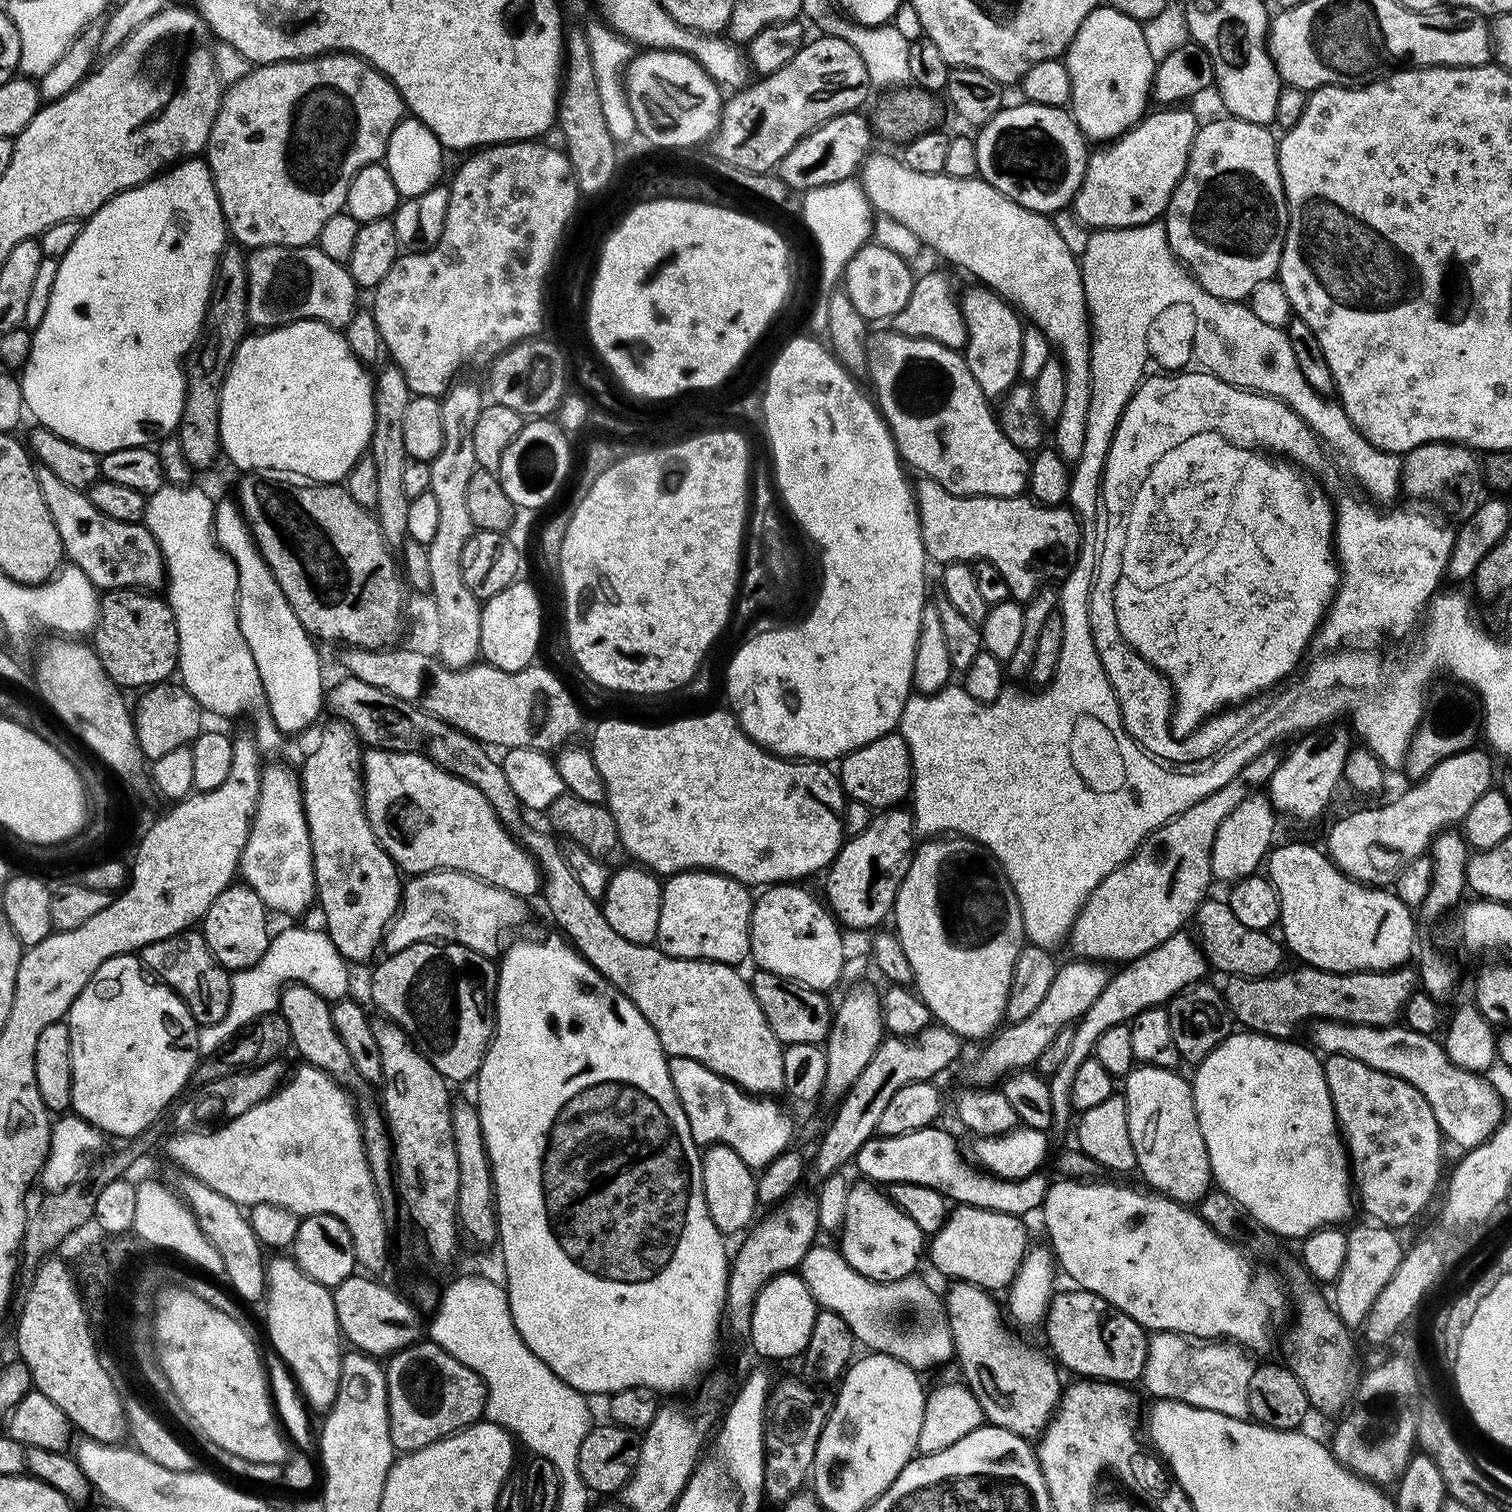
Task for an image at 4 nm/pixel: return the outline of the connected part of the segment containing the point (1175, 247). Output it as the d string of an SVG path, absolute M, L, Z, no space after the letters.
M1235 118L1199 125L1184 176L1170 198L1162 223L1170 250L1207 292L1214 294L1214 298L1247 301L1258 282L1266 282L1279 273L1288 229L1286 194L1278 166L1277 133L1271 127Z

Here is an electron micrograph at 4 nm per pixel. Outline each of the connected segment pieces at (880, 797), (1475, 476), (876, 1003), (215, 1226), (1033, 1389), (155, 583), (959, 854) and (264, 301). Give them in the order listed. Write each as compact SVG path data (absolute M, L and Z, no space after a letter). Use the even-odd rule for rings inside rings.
M899 731L887 732L882 738L848 753L839 761L838 767L840 784L848 800L857 800L873 810L887 810L903 805L909 799L912 791L912 759Z
M1423 444L1407 452L1400 465L1400 486L1405 497L1425 502L1440 499L1444 503L1445 513L1457 512L1460 518L1471 516L1485 499L1483 479L1481 457L1463 444Z
M856 986L851 989L849 996L845 998L834 1012L832 1030L826 1041L826 1082L824 1092L827 1095L843 1097L844 1093L858 1082L858 1074L866 1070L870 1058L878 1050L878 1046L886 1038L884 1026L884 1006L881 993L872 988Z
M177 1175L175 1191L181 1200L192 1209L200 1229L208 1236L224 1263L223 1275L228 1276L232 1288L244 1300L263 1301L266 1296L266 1256L263 1256L260 1240L251 1228L251 1222L245 1209L239 1204L230 1202L218 1190L210 1190L196 1176Z
M964 1280L947 1286L948 1293L943 1293L942 1301L953 1336L954 1360L960 1363L963 1383L978 1398L985 1421L993 1428L1010 1430L1025 1438L1039 1437L1060 1405L1062 1383L1057 1365L1038 1349L1016 1340L1004 1325L1001 1305L996 1305L989 1289Z
M36 468L36 477L46 498L46 506L58 526L58 536L62 538L64 555L73 564L77 564L90 578L98 590L113 588L139 588L141 590L160 590L166 584L166 561L154 534L148 525L141 522L131 524L118 518L110 518L94 506L94 502L81 489L66 486L58 474L49 468Z
M944 834L939 838L925 839L923 842L925 844L921 848L919 845L913 851L910 870L906 870L906 878L902 878L902 886L896 895L894 909L894 921L896 920L894 931L896 937L902 942L902 950L906 954L906 959L910 962L913 971L914 991L924 1001L925 1006L931 1010L933 1017L956 1036L963 1038L965 1041L980 1040L983 1036L985 1038L991 1037L1001 1027L1002 1021L1005 1019L1007 998L1010 994L1015 963L1018 962L1019 954L1026 945L1020 903L1006 878L1006 874L1000 869L1000 863L977 840L970 840L966 836Z
M266 246L255 249L248 256L248 323L257 329L281 328L282 325L292 324L296 320L321 320L323 324L343 329L357 312L356 295L358 289L347 267L328 257L319 246Z

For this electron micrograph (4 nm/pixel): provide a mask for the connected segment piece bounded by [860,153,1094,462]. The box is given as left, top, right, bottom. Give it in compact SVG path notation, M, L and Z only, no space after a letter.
M871 153L867 159L863 161L860 168L860 182L865 192L867 192L868 199L871 200L871 205L877 213L883 214L890 219L894 219L899 223L905 224L906 227L912 231L920 240L921 245L933 248L940 256L945 256L952 264L957 264L960 268L965 268L972 276L977 276L979 283L983 287L991 288L997 296L1007 300L1017 313L1028 315L1027 323L1033 328L1042 330L1042 334L1047 338L1049 345L1056 346L1060 344L1060 352L1058 352L1059 359L1064 362L1064 369L1066 370L1066 399L1062 401L1062 414L1058 414L1058 418L1054 422L1056 428L1056 441L1054 447L1060 453L1060 457L1066 462L1075 462L1079 460L1082 454L1082 446L1086 442L1086 426L1088 425L1088 415L1090 414L1090 402L1092 401L1092 338L1093 331L1090 329L1090 313L1088 310L1088 303L1086 302L1086 294L1084 293L1084 283L1080 277L1080 261L1074 253L1070 252L1069 246L1062 240L1061 234L1052 224L1051 219L1045 213L1031 212L1022 206L1018 206L1018 202L1014 202L1010 198L1006 198L1006 194L1002 194L998 190L994 190L994 186L990 186L990 182L979 179L976 176L971 176L963 180L957 176L945 176L943 174L938 176L931 176L930 174L918 174L914 170L910 170L904 165L903 159L894 157L888 154L874 154Z

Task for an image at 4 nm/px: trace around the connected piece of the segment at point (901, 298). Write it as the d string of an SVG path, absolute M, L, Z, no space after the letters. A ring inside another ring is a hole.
M875 242L864 244L845 267L842 288L849 296L850 302L858 314L864 316L868 322L873 320L887 321L897 316L906 306L910 298L910 290L914 283L914 272L908 269L909 261Z

